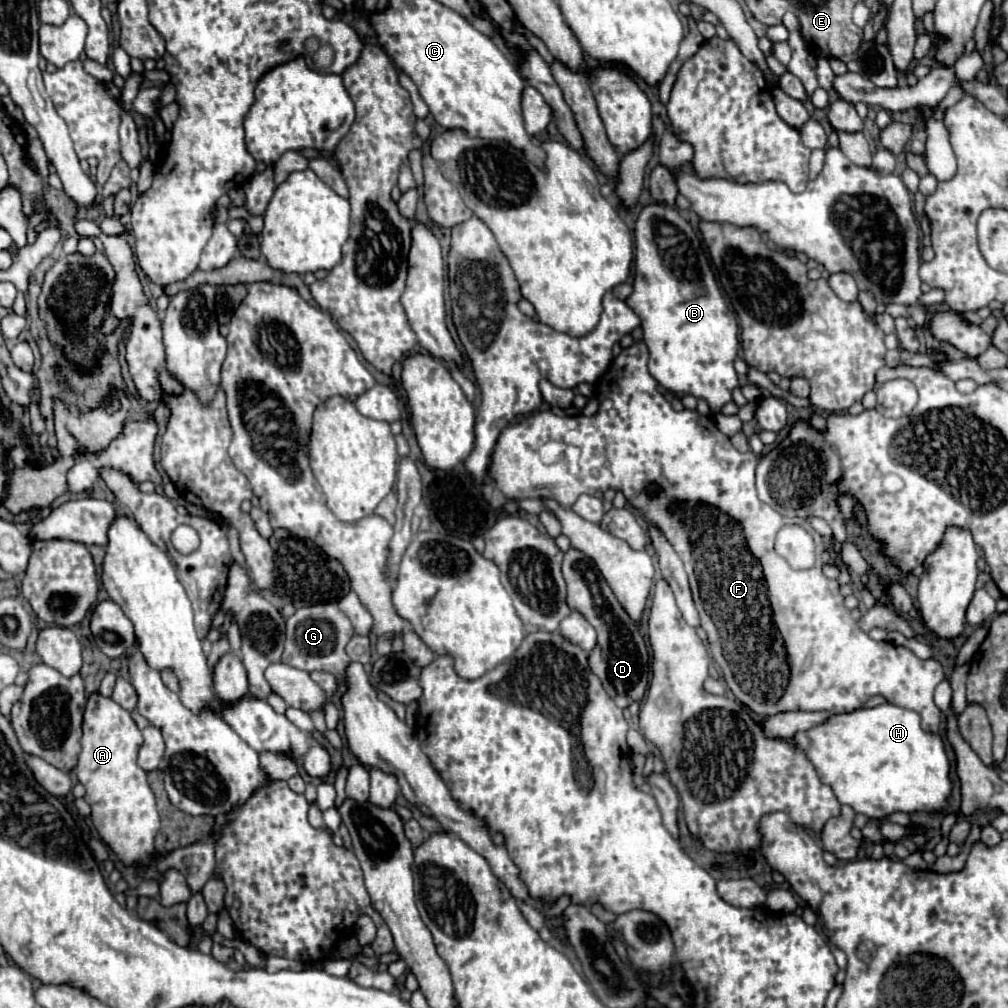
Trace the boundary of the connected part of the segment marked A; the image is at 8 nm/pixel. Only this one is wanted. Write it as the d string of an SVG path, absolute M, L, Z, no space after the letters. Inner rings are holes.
M94 692L88 696L82 718L82 752L76 764L76 778L86 788L84 800L92 808L92 822L100 838L122 858L124 864L146 864L146 878L158 878L154 868L154 836L160 828L156 800L146 772L136 764L142 734L130 712L114 700Z

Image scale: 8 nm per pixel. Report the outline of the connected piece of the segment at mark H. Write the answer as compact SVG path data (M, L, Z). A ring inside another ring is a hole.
M878 704L874 708L856 708L844 714L832 714L822 724L794 734L794 744L814 764L820 780L830 784L840 804L852 806L858 814L868 818L884 818L894 812L918 812L918 810L942 810L952 790L948 778L950 762L940 736L922 732L920 716L912 710L896 704Z

